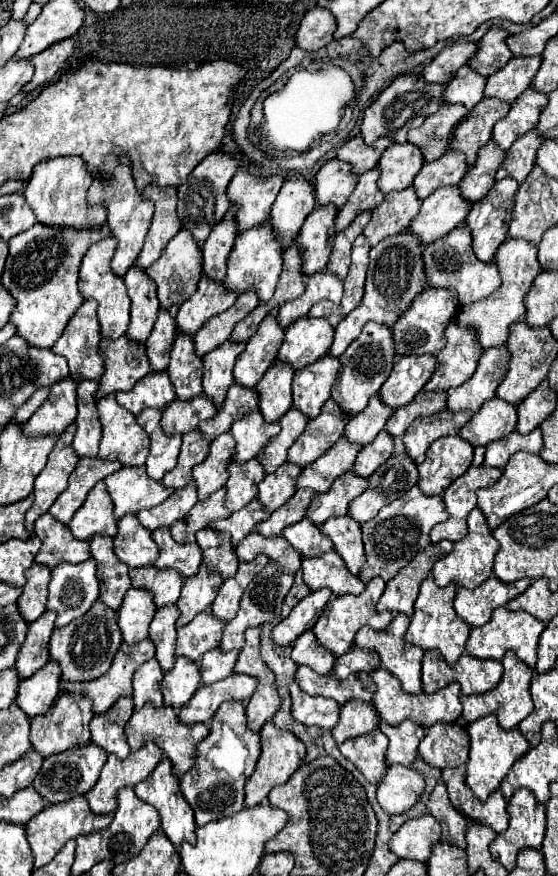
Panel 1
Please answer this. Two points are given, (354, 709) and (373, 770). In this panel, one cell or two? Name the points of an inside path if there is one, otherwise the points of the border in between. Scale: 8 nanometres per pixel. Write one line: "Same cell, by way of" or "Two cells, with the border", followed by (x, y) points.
Two cells, with the border (338, 745), (342, 744), (343, 742), (346, 742), (347, 740), (358, 738), (359, 736), (364, 736), (369, 732), (374, 732), (379, 727)

